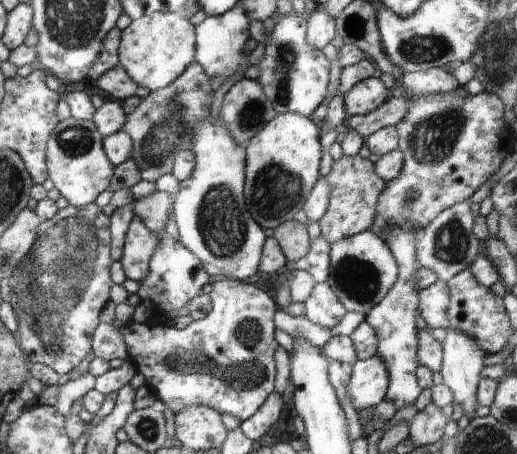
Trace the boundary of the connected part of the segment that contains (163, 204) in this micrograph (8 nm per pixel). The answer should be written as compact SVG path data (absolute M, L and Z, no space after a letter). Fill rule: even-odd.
M156 190L132 204L135 216L142 219L142 222L156 234L163 231L171 219L173 198L167 192Z

